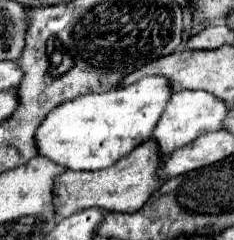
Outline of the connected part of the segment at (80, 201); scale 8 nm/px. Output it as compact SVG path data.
M152 139L136 145L124 159L118 159L112 167L100 171L64 171L54 179L52 187L52 205L56 215L68 217L76 211L98 207L104 211L118 211L118 213L134 213L146 201L148 195L156 187L160 187L160 179L156 179L156 167L160 167L160 151L156 151L156 143Z

